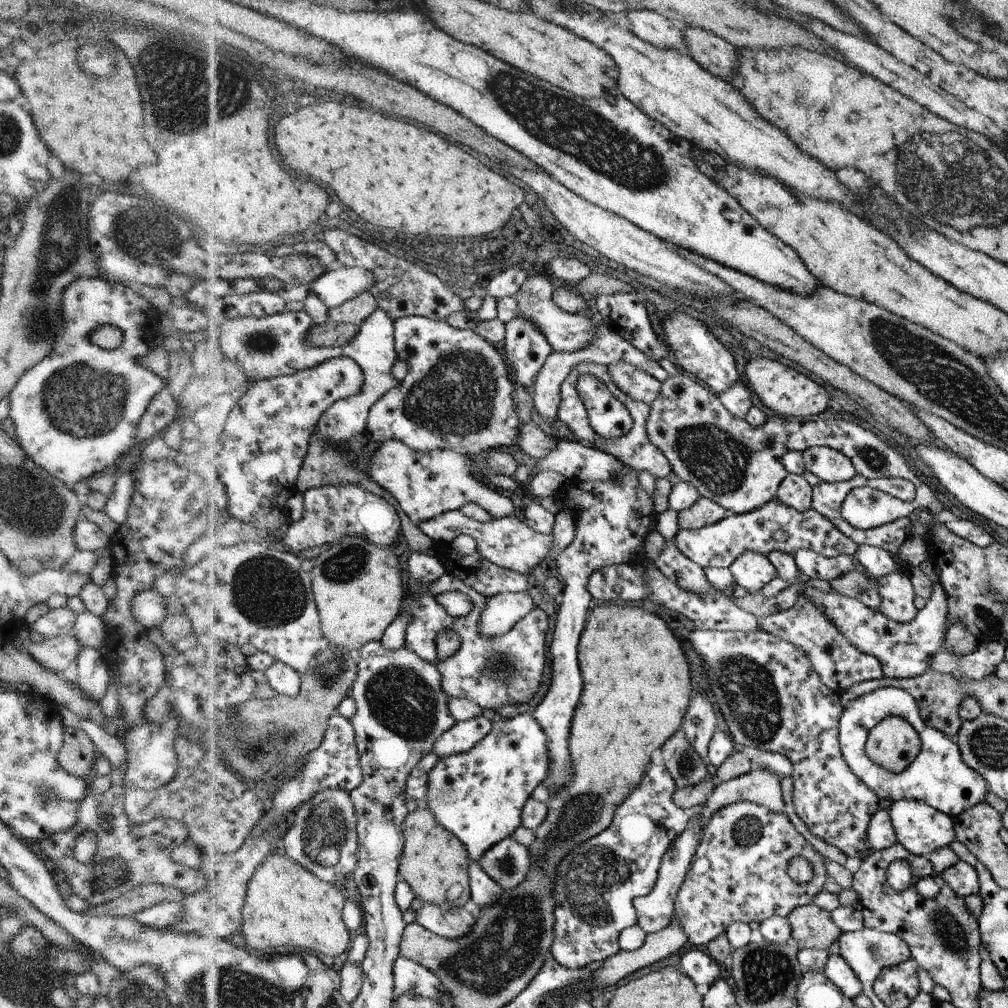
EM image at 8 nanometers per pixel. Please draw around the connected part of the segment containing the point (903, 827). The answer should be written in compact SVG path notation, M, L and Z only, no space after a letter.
M897 800L889 807L890 818L897 842L910 852L910 854L925 855L932 854L934 850L949 847L956 841L954 830L954 818L948 813L940 812L932 808L932 805L919 800Z

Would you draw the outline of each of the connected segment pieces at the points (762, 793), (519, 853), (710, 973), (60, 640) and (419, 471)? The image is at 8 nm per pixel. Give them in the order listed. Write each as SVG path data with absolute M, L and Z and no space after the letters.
M752 768L748 774L728 780L715 787L707 802L702 805L702 837L708 820L724 806L735 802L750 801L764 805L772 812L784 812L781 777L766 768Z
M506 837L483 856L479 865L504 891L511 891L531 874L533 857L529 847Z
M699 949L685 950L678 966L680 972L684 972L694 982L698 994L706 994L708 988L721 978L720 965Z
M62 634L51 639L45 638L39 643L30 643L25 649L44 668L61 674L75 662L81 648L82 642L76 640L75 636Z
M388 440L375 452L373 478L389 490L402 504L410 518L420 527L426 520L458 510L470 502L480 505L493 520L514 516L514 504L510 498L482 486L470 470L470 460L456 450L422 452L402 440Z

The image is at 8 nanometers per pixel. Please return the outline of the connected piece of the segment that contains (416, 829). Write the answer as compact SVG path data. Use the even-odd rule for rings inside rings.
M428 806L408 815L404 830L407 844L401 859L402 880L408 881L426 903L440 904L446 909L463 907L471 899L471 860L467 846L440 822L436 812Z

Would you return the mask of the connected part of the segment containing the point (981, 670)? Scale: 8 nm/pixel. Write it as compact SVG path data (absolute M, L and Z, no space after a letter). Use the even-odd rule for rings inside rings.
M1001 637L986 640L978 645L978 650L966 656L954 656L948 652L938 652L930 660L930 671L950 673L955 677L982 680L996 672L996 666L1004 661L1006 643Z

